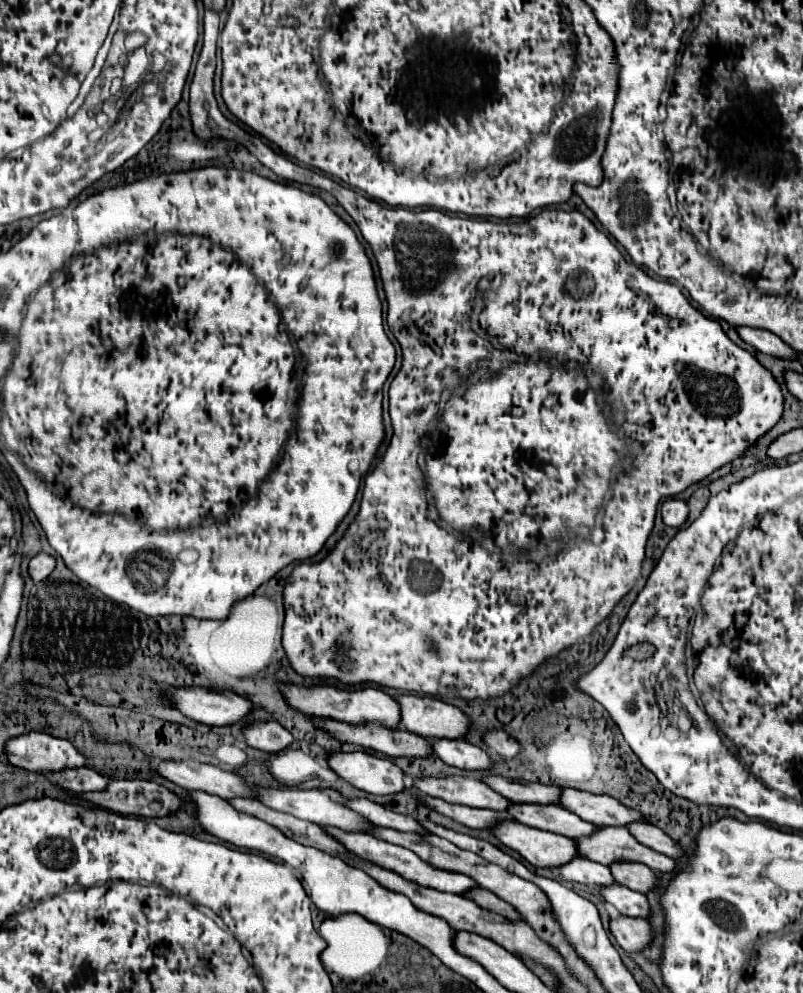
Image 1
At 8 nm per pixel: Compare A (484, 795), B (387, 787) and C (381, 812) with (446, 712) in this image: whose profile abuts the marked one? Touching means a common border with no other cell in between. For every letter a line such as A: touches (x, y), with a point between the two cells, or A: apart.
A: apart
B: apart
C: apart

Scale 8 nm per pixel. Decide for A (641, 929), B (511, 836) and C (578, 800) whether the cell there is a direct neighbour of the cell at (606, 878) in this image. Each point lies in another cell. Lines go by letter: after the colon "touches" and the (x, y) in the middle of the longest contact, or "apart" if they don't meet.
A: apart
B: touches (569, 863)
C: apart

